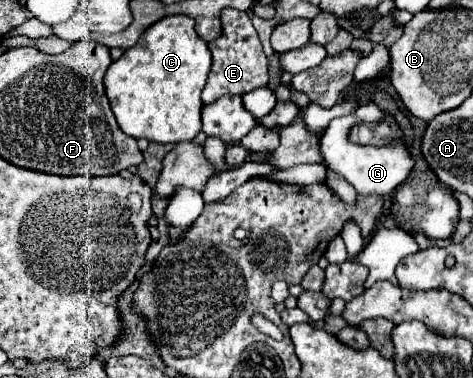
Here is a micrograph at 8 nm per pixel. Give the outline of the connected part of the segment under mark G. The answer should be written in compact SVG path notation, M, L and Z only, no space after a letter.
M367 102L367 104L361 104L353 116L335 118L319 140L319 150L321 150L321 156L323 156L323 164L331 172L335 172L337 176L345 178L357 190L357 194L361 194L361 196L371 196L371 194L389 196L407 178L409 170L413 168L413 158L409 156L403 142L391 144L387 148L383 148L383 146L381 148L379 146L357 146L357 144L349 142L349 138L347 138L349 128L353 124L357 124L357 120L377 122L377 120L381 120L381 110L377 108L375 102Z

